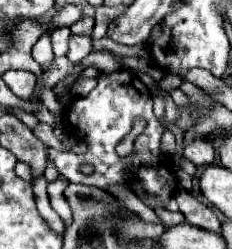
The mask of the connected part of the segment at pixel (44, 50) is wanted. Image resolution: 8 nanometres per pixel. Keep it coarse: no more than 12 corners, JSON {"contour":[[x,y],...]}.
{"contour":[[48,33],[32,47],[34,57],[42,67],[52,65],[54,51]]}

